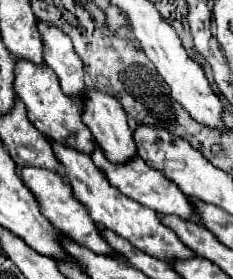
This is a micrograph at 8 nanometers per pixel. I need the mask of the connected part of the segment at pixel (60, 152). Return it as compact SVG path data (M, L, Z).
M50 141L56 159L62 165L62 175L68 181L72 195L76 201L80 201L88 215L92 217L94 223L104 225L106 229L112 229L114 233L118 233L120 237L128 239L132 245L136 245L138 249L164 259L164 261L172 261L172 259L188 259L194 253L190 253L188 249L184 249L184 243L176 237L176 233L172 233L168 227L164 227L156 215L156 211L142 207L140 203L132 201L130 197L124 197L118 189L112 189L112 185L108 185L108 181L104 181L104 173L100 173L98 169L94 169L92 159L86 153L80 153L76 149L70 149L66 145L60 145L58 141Z

